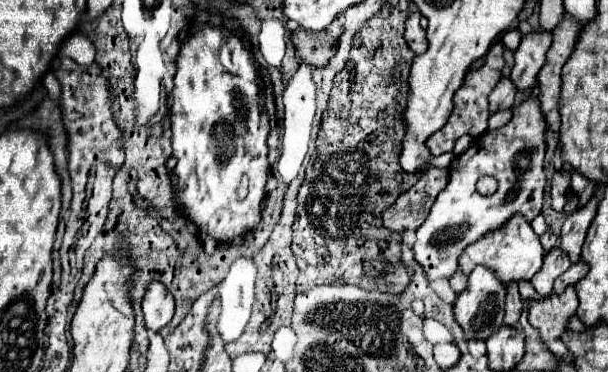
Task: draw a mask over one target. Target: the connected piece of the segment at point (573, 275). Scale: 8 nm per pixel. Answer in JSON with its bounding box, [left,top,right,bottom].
[554,262,588,294]

